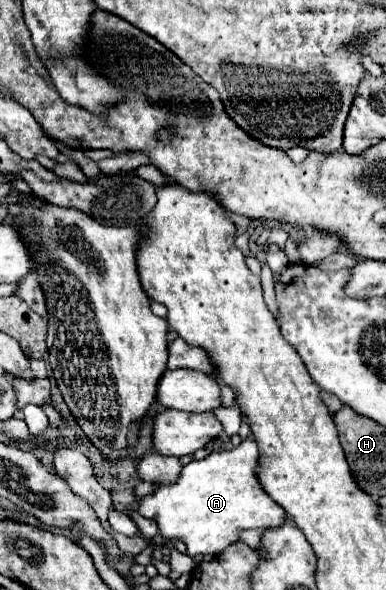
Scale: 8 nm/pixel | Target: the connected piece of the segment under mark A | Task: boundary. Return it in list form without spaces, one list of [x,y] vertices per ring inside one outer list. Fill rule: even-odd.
[[[251,437],[241,441],[241,445],[235,449],[217,451],[205,459],[191,461],[183,467],[175,485],[157,485],[153,495],[143,497],[139,503],[139,513],[157,521],[159,533],[165,539],[181,537],[191,557],[199,553],[217,555],[225,547],[237,543],[241,531],[255,527],[281,527],[287,519],[285,509],[261,487],[257,463],[259,449]]]

